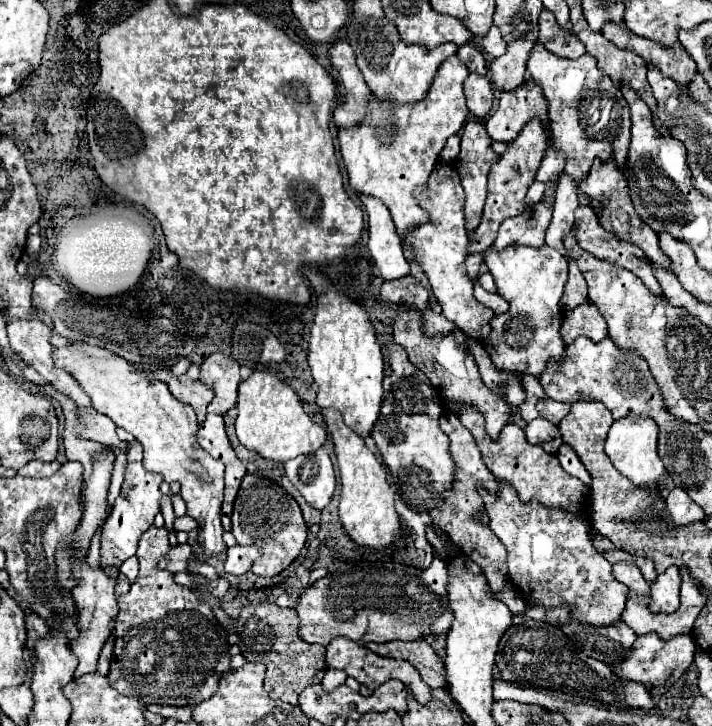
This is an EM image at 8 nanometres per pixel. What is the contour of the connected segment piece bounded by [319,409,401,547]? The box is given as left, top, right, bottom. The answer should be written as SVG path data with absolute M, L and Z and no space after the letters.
M327 409L327 411L319 411L319 413L323 415L323 421L325 421L327 429L331 431L331 439L333 439L333 445L335 445L335 457L337 457L337 463L339 463L339 473L341 473L339 517L341 517L341 523L343 523L345 531L349 533L349 537L357 545L363 545L363 547L387 547L387 545L391 545L393 539L401 531L401 525L399 525L399 515L397 515L395 505L393 505L393 493L389 489L387 475L383 471L381 461L369 451L369 447L365 445L361 435L355 435L355 431L351 431L347 425L343 425L343 419L341 419L339 411Z

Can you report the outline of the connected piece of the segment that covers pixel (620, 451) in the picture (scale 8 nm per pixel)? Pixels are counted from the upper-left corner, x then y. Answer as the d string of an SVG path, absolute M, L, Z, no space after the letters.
M623 417L613 421L607 441L605 453L609 455L611 463L635 485L651 485L661 483L665 467L657 455L657 423L651 417Z

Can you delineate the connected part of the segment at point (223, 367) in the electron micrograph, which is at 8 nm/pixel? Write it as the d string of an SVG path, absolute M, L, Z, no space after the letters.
M213 353L211 357L207 357L201 365L201 381L215 391L215 397L207 407L209 413L223 415L235 405L237 385L241 377L239 365L231 357L225 357L223 353Z

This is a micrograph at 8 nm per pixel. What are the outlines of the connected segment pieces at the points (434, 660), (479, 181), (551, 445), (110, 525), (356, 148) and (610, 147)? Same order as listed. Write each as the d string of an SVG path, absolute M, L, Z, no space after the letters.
M423 639L421 641L407 641L407 643L405 641L391 641L391 643L381 643L381 645L367 643L367 647L381 657L409 661L431 689L447 689L445 663L427 641L423 641Z
M467 119L463 131L461 131L461 153L457 155L455 167L459 171L461 177L461 185L465 189L465 227L468 231L475 230L481 221L481 213L483 213L483 203L487 197L487 175L491 165L495 163L495 159L499 159L499 155L491 149L493 139L487 135L487 129L483 127L483 123L477 123L475 119Z
M535 419L535 421L529 422L523 429L526 439L533 445L539 445L543 447L547 453L555 455L561 447L561 433L557 429L557 425L549 423L547 419Z
M133 441L127 453L127 469L125 469L125 481L121 493L115 499L113 509L101 531L101 567L107 567L107 575L111 575L111 567L119 569L125 559L135 555L137 541L153 525L161 501L159 485L161 485L161 475L145 471L145 467L141 465L141 445Z
M451 55L439 69L439 75L435 75L427 99L407 103L407 107L387 107L387 103L379 103L373 95L367 107L367 119L363 119L359 127L337 131L349 185L357 193L373 195L387 205L401 239L405 239L413 225L427 221L427 211L417 205L411 191L415 187L427 187L427 179L447 139L459 133L467 119L469 109L465 107L463 95L463 81L467 75L469 69L465 63L457 55Z
M537 41L537 47L527 63L527 71L543 87L551 115L553 145L567 155L563 173L571 175L571 179L577 183L579 199L585 203L579 183L587 177L593 159L609 159L613 155L619 167L623 167L627 161L631 135L629 105L619 87L601 69L597 69L597 59L589 53L579 59L563 59L547 51L545 45Z

